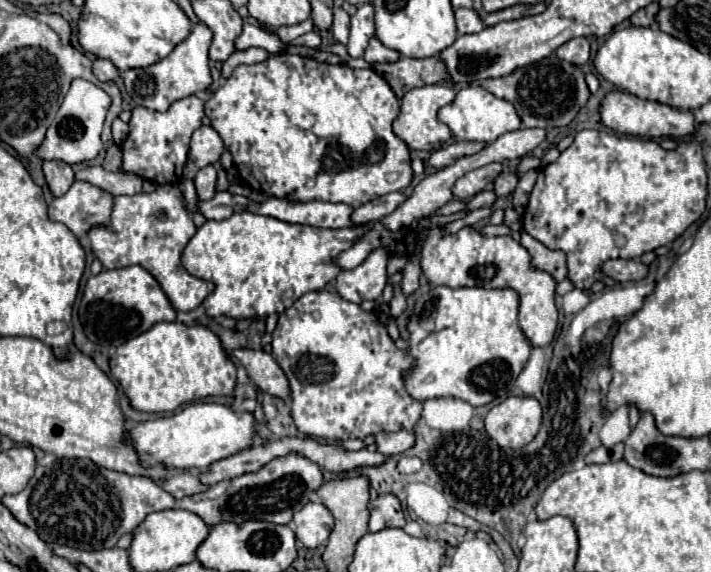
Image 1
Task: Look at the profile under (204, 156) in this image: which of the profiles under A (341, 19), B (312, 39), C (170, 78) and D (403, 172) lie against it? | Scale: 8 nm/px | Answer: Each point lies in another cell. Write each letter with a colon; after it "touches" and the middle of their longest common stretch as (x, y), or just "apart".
A: apart
B: apart
C: apart
D: touches (219, 136)

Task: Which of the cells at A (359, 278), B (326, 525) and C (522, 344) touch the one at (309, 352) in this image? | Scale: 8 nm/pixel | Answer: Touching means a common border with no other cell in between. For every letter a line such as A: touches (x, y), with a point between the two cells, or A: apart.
A: touches (345, 298)
B: apart
C: touches (403, 378)

